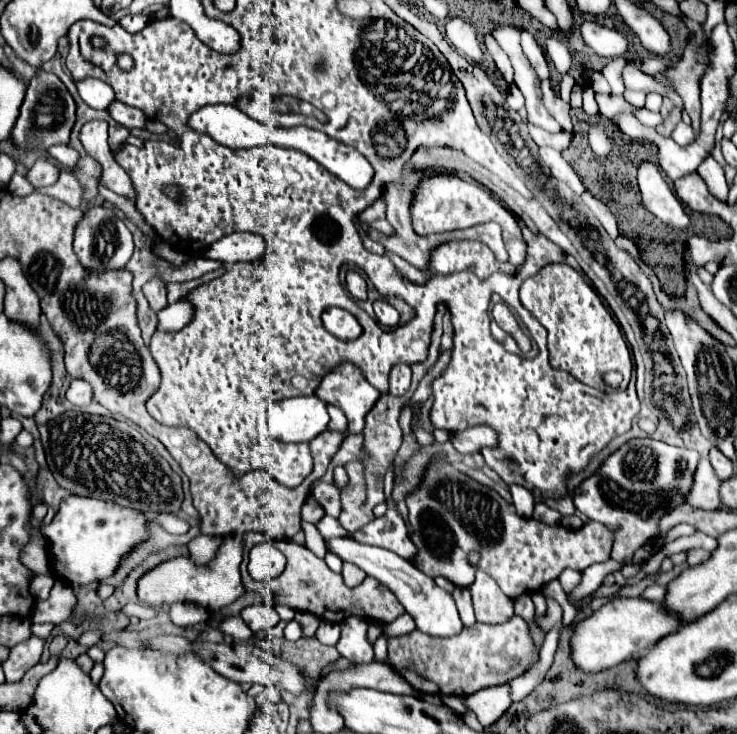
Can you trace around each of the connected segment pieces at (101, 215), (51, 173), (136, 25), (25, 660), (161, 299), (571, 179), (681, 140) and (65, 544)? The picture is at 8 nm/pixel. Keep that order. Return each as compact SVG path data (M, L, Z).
M96 205L94 209L90 209L84 215L84 221L80 221L80 225L76 229L74 253L78 255L80 263L84 267L88 267L90 271L104 271L104 267L120 269L120 267L124 267L128 263L128 259L132 257L132 251L134 251L132 233L124 225L124 221L116 215L114 209Z
M38 159L30 169L28 169L28 181L32 183L32 187L48 187L52 183L58 181L60 169L56 165L52 165L48 159Z
M140 13L140 15L126 15L126 17L122 17L120 21L118 21L118 25L122 27L122 29L126 29L128 33L138 33L144 25L148 25L148 15L144 15L144 13Z
M32 635L32 639L28 643L20 643L20 645L12 647L10 657L2 663L6 681L20 681L24 677L24 673L40 661L44 643L46 643L46 639Z
M160 277L150 279L144 285L144 295L146 295L146 299L148 299L148 303L150 303L150 307L154 311L160 311L160 309L164 309L168 305L166 303L166 283Z
M542 147L542 149L540 149L540 157L542 157L542 161L550 167L552 175L554 175L556 179L564 181L576 195L582 195L582 193L586 191L584 185L582 185L582 181L580 181L578 175L574 173L574 169L564 161L564 157L562 157L558 151L554 151L554 149L550 149L550 147Z
M680 121L676 125L676 129L672 131L672 139L678 143L678 145L690 145L694 141L694 131L690 125Z
M78 495L64 497L52 523L40 527L48 539L50 571L58 581L70 587L102 583L116 573L124 557L150 537L148 525L150 521L144 513L120 507L112 501Z

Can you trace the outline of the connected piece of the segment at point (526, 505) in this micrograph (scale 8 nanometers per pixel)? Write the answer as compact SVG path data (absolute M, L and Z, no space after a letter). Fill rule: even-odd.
M510 487L512 499L514 499L514 507L518 511L520 517L532 517L534 513L534 497L528 489L524 487Z

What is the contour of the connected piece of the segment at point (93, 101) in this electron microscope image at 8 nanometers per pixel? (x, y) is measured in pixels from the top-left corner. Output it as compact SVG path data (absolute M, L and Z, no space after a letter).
M88 77L84 81L78 81L76 87L78 87L80 97L94 109L108 109L116 101L112 87L100 79Z

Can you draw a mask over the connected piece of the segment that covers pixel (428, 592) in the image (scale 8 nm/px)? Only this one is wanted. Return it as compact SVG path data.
M350 537L324 539L324 545L326 545L328 553L334 553L336 557L340 557L346 563L358 565L362 571L366 571L366 575L370 575L370 577L378 579L382 585L386 585L398 597L398 601L406 609L406 613L414 619L418 631L432 635L432 637L452 637L452 635L458 635L462 631L464 625L460 621L460 615L458 615L458 609L456 609L452 595L448 591L440 589L432 577L424 575L412 563L400 559L398 555L392 555L392 551L362 545Z

